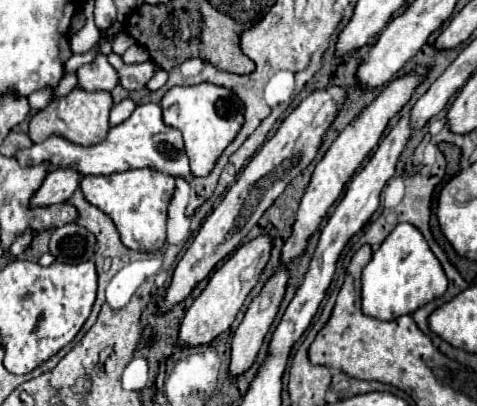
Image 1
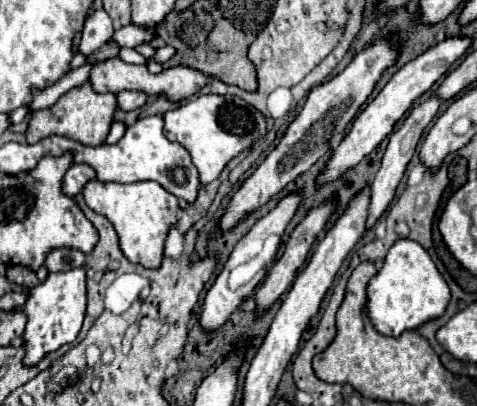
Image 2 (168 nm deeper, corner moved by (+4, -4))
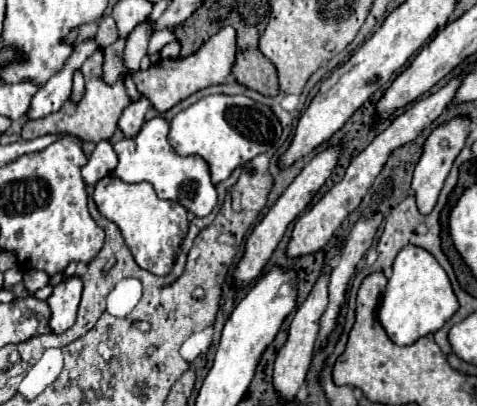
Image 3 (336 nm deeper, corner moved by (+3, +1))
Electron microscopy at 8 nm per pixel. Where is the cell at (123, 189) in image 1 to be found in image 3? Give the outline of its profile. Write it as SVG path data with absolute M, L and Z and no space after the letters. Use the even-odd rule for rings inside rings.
M114 175L100 179L94 187L92 197L96 201L98 211L120 227L122 237L134 255L134 261L142 269L154 275L170 273L174 255L188 231L188 213L180 203L160 199L150 183L142 181L130 185Z

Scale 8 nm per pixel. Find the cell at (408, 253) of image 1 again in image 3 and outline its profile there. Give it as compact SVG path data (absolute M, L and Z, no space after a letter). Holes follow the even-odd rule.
M408 245L402 247L392 265L392 277L382 293L378 305L378 319L396 345L410 345L418 337L438 331L458 309L456 295L452 291L446 271L438 261L428 255L422 247Z

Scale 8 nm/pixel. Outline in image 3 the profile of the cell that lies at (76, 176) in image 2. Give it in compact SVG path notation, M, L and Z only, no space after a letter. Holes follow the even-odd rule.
M100 141L96 149L90 153L88 163L82 167L82 179L86 185L94 185L102 177L110 175L118 163L118 157L112 149L110 141Z

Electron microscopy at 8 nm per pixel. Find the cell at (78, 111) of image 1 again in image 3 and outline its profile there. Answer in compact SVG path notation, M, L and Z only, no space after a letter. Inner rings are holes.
M98 49L94 55L90 55L84 65L80 67L86 79L86 87L84 87L84 95L80 101L72 101L68 99L60 111L42 117L42 119L30 119L26 121L24 129L22 129L22 137L24 139L34 139L40 135L48 135L48 133L68 133L74 137L80 137L82 141L90 141L90 143L98 143L102 139L110 139L116 131L118 119L124 111L124 107L130 103L130 97L124 89L124 83L118 79L114 85L106 85L102 81L102 49Z

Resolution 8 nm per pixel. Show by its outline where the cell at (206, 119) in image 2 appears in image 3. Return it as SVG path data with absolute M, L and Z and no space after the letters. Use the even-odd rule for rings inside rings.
M210 95L174 115L170 121L168 141L180 155L200 155L208 163L212 183L220 183L238 165L270 151L280 135L280 121L268 105L252 101L244 95Z

